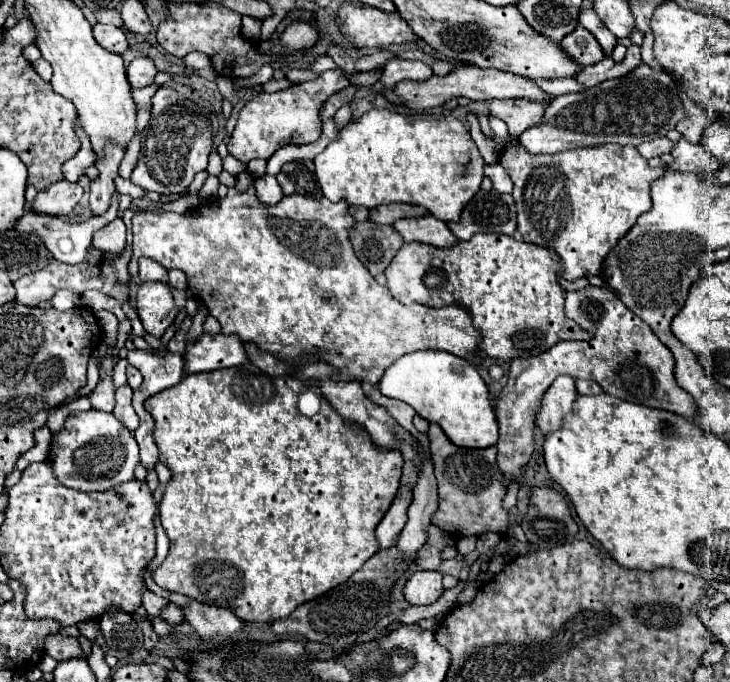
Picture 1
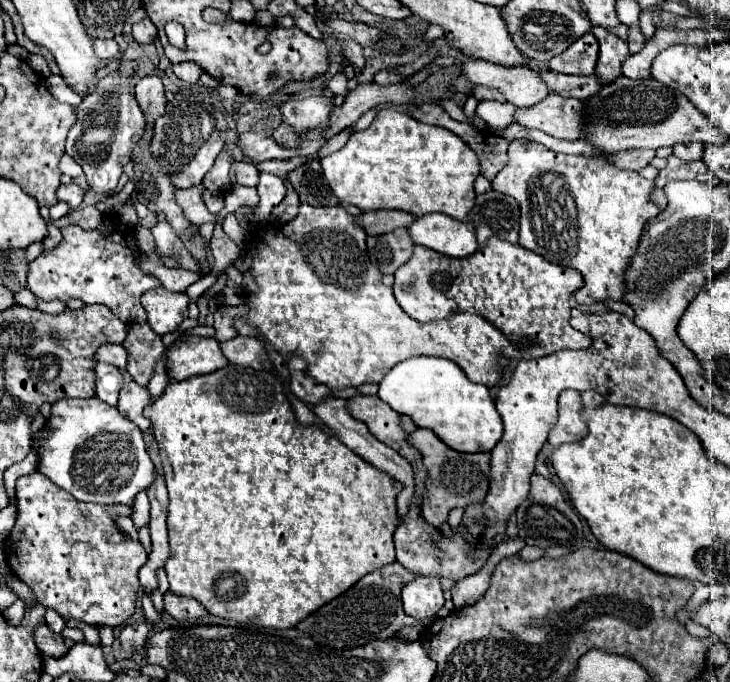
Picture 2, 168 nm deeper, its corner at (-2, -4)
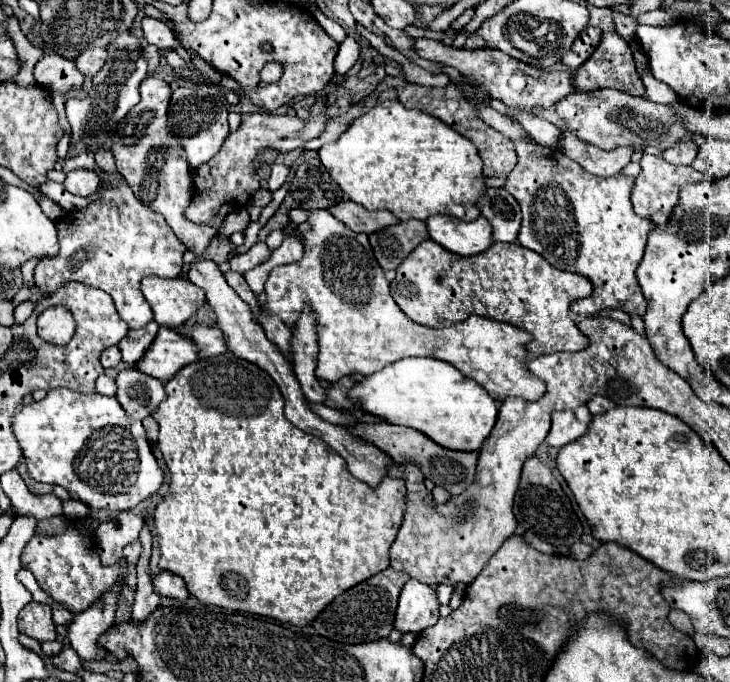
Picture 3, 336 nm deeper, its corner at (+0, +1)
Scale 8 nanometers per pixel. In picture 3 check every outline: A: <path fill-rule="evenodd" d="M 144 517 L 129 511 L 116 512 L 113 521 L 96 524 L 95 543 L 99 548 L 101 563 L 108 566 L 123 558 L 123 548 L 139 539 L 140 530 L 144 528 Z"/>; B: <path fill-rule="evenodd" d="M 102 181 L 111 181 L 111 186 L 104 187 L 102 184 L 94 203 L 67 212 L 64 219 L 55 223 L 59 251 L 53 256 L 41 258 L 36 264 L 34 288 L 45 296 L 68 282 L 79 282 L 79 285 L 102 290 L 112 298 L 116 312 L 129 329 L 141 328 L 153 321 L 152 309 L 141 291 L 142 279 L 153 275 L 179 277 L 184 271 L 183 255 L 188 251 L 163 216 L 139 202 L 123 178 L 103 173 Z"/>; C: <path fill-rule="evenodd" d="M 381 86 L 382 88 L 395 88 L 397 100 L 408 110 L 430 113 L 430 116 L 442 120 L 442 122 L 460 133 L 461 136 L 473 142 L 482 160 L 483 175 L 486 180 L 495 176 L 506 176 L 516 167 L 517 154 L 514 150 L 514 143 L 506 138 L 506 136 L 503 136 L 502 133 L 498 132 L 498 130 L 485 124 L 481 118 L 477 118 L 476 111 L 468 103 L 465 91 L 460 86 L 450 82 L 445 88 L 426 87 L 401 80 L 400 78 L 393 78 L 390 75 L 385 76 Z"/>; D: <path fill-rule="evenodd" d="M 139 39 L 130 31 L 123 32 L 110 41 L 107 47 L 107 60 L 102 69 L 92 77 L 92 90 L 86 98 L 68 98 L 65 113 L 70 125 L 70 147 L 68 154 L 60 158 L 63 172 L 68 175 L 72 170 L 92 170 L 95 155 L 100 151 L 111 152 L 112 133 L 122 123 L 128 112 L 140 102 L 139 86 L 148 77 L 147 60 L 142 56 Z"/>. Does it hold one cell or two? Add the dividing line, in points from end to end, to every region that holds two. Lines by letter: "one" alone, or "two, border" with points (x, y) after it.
A: one
B: one
C: one
D: two, border (95, 154), (87, 150), (66, 158), (62, 162)

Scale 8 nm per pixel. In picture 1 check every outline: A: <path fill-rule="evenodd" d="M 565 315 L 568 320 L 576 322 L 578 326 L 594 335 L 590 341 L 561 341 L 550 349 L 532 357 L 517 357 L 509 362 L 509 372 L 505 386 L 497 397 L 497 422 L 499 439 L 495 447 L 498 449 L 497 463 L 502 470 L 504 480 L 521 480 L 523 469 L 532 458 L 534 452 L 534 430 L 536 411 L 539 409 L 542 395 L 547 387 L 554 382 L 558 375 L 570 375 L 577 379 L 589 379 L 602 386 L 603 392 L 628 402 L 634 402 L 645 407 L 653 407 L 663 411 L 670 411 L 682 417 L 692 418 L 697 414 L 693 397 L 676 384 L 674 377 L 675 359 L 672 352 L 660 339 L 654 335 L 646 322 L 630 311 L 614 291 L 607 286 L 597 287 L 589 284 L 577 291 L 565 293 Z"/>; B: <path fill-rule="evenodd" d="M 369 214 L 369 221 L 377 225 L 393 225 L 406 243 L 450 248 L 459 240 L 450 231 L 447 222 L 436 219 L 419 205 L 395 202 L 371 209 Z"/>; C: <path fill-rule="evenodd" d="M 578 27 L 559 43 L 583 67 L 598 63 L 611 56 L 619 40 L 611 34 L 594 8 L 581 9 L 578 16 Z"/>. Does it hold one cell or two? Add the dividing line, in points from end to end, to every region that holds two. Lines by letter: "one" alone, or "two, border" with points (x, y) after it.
A: one
B: two, border (428, 214), (398, 218), (393, 224)
C: two, border (579, 23), (595, 38), (606, 56)

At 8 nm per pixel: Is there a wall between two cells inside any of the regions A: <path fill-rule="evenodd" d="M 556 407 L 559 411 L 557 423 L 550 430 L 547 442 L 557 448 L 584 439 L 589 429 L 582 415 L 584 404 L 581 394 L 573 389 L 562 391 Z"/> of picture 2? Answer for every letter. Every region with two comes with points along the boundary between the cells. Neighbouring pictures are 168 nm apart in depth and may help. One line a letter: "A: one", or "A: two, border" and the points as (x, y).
A: one

